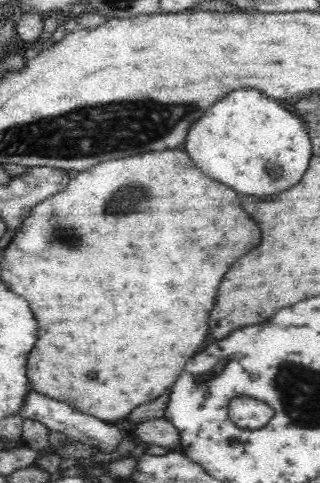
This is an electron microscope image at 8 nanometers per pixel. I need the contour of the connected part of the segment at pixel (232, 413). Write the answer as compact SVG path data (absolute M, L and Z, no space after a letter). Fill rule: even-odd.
M237 397L229 404L229 417L241 429L261 429L274 416L275 410L253 397Z

